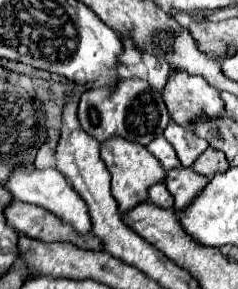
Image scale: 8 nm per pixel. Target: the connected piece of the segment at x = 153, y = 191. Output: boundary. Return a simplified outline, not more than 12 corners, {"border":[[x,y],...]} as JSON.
{"border":[[162,182],[148,188],[148,198],[156,206],[174,206],[174,198]]}

